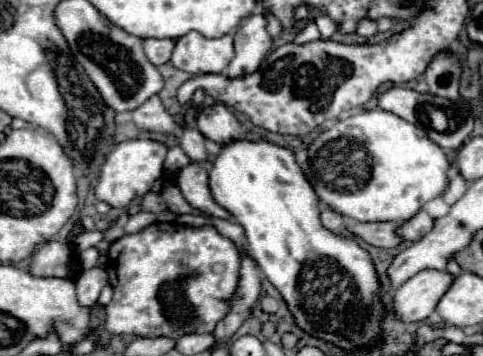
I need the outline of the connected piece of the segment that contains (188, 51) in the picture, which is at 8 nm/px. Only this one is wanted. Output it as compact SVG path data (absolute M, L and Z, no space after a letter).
M191 31L179 37L173 49L171 65L191 75L223 73L231 59L233 59L233 35L225 35L219 39L207 39Z

